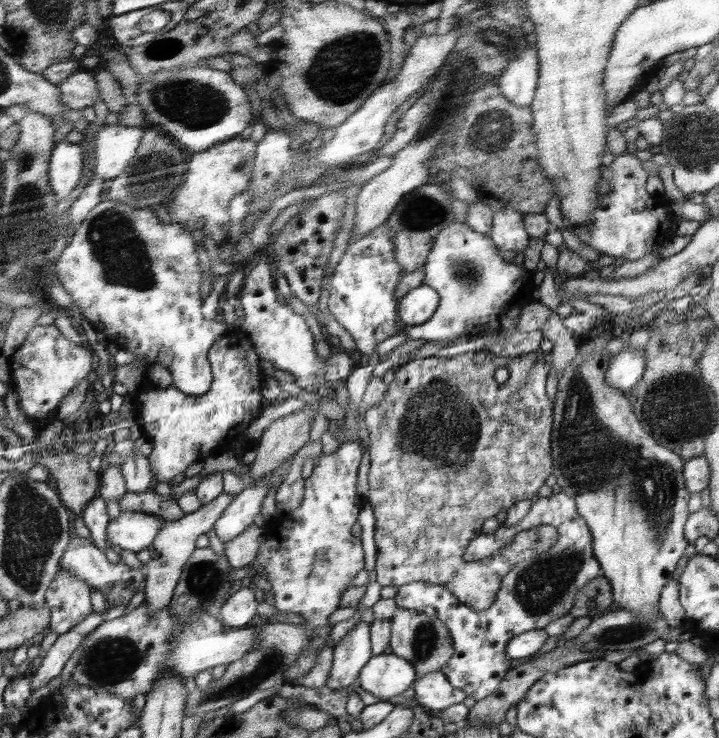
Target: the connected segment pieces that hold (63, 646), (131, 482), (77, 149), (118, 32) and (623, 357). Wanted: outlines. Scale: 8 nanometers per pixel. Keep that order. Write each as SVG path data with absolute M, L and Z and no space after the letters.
M106 604L106 612L100 613L100 615L93 610L88 615L88 618L77 624L70 632L59 635L55 643L50 647L50 650L46 653L36 673L29 676L30 690L32 692L42 688L50 680L62 674L62 669L66 666L66 662L70 660L72 653L77 650L86 636L100 626L100 622L104 620L109 608L109 604Z
M127 439L115 444L115 451L122 462L120 470L124 477L127 492L146 492L152 485L153 472L149 457L135 453L135 440Z
M64 138L55 143L49 163L50 184L63 199L68 196L83 177L82 147Z
M151 7L141 8L125 15L108 17L107 24L112 32L112 38L121 47L138 47L152 42L157 32L145 33L139 27L140 19L152 9Z
M629 346L616 354L606 371L606 384L623 393L637 387L645 375L647 358L644 350L636 350Z

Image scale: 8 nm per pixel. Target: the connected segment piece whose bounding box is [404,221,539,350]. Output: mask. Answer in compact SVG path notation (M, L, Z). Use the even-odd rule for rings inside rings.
M457 221L438 233L429 256L426 256L423 284L438 291L439 306L428 322L407 325L404 333L410 339L426 341L432 350L439 348L439 340L456 343L461 336L473 334L474 338L487 341L490 333L507 337L518 331L518 316L526 304L536 302L532 292L539 287L530 280L532 272L528 274L528 270L500 258L492 238L484 236Z

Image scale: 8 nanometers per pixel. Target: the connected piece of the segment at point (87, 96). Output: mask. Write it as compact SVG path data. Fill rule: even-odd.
M83 67L76 69L72 76L57 87L61 90L63 103L74 110L82 111L86 107L90 108L100 97L94 71Z

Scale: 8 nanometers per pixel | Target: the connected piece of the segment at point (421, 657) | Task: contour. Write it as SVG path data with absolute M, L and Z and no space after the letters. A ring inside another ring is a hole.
M398 607L391 621L388 645L396 656L407 660L414 667L417 678L425 677L430 672L441 671L453 658L455 644L449 632L449 627L445 624L445 621L441 621L436 615L430 617L418 610Z

